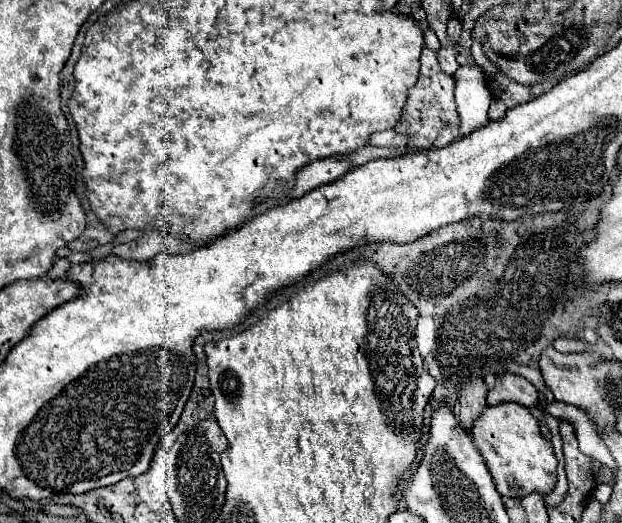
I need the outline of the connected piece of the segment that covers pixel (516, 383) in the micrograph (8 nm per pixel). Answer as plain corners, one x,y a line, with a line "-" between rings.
505,374
503,382
497,384
489,394
487,394
487,404
497,406
503,402
517,402
527,408
537,406
539,392
533,384
529,384
525,378
515,376
515,374

